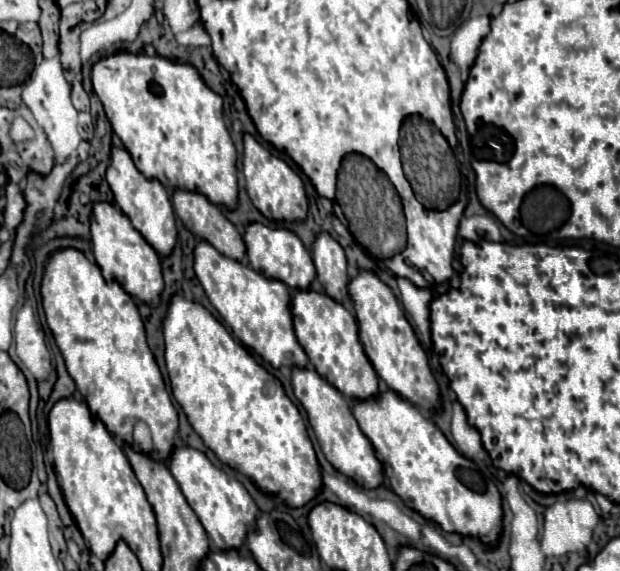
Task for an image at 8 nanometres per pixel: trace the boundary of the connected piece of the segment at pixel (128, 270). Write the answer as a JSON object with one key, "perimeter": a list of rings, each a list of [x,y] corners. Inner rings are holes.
{"perimeter":[[[100,202],[100,204],[94,204],[90,228],[92,228],[92,252],[104,278],[108,282],[118,282],[124,288],[124,292],[138,298],[140,302],[158,306],[164,290],[160,256],[142,238],[142,234],[130,224],[128,216],[122,214],[120,208],[116,208],[114,204]]]}

